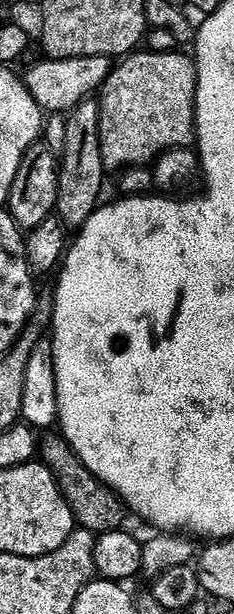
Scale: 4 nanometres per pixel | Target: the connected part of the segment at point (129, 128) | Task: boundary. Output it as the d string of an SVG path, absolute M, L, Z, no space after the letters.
M136 51L120 60L112 68L107 82L103 84L99 102L99 134L104 170L126 170L128 167L147 167L158 153L166 149L176 151L190 146L195 136L195 92L197 71L194 60L183 51L153 53Z

